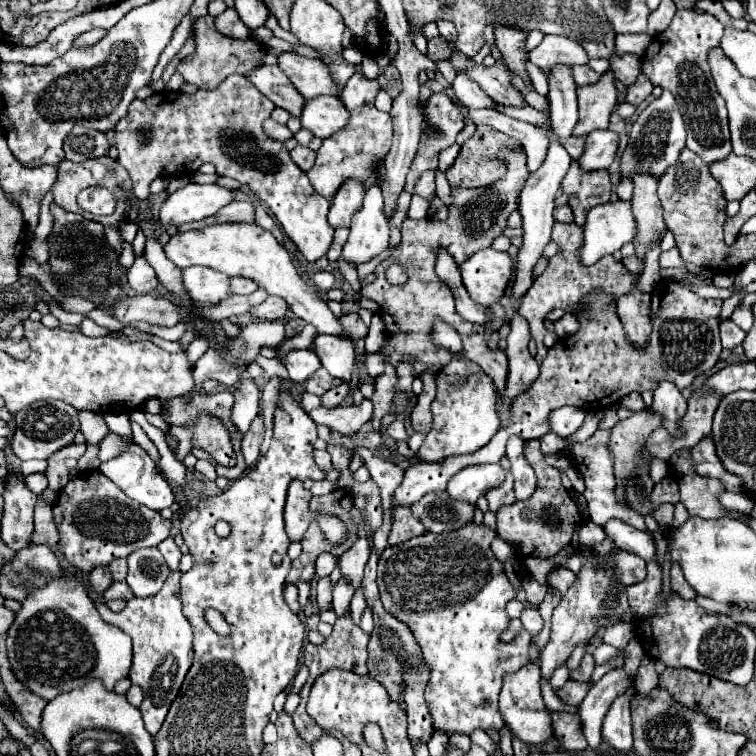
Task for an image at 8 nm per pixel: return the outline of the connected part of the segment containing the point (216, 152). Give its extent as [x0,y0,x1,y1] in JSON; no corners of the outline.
[114,75,334,261]

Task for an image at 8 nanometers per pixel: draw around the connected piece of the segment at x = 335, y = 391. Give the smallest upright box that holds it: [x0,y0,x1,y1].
[322,385,348,409]

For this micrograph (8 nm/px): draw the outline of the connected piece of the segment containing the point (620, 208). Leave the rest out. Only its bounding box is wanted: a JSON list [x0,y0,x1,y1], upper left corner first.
[580,201,636,265]

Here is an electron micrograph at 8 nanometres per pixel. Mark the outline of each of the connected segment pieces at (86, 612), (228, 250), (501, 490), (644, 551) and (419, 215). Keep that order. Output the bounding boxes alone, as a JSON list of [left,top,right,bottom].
[[6,571,132,701],[164,223,350,337],[486,457,516,515],[604,519,656,561],[408,195,430,219]]

